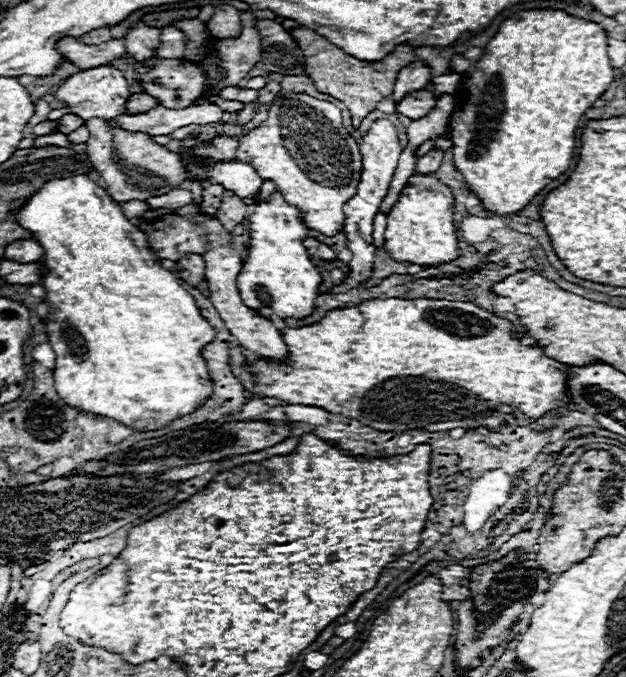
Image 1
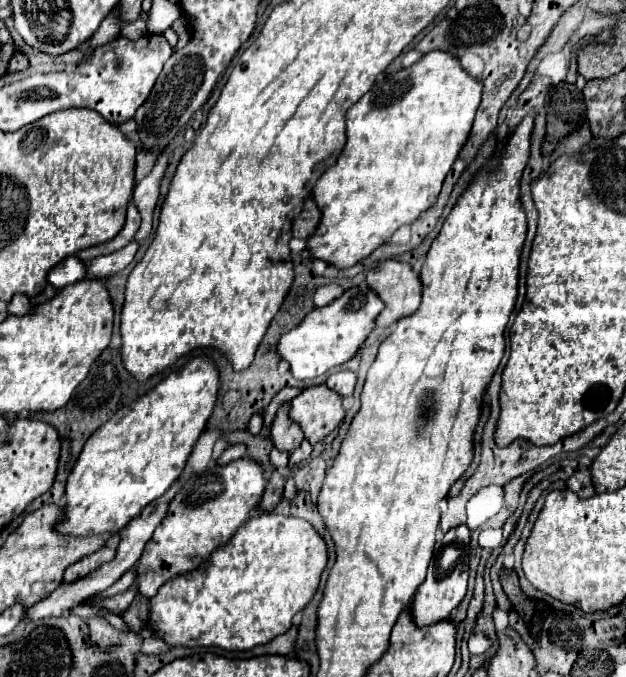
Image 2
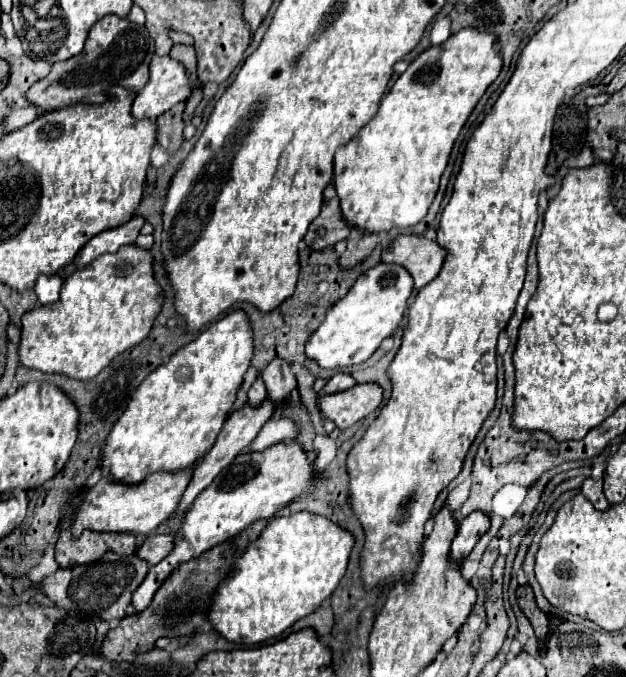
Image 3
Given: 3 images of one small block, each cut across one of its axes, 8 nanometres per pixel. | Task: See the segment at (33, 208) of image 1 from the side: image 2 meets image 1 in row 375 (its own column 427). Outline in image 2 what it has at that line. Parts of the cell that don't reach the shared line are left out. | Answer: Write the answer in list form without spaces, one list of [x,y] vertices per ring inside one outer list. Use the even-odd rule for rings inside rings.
[[[442,50],[428,52],[416,64],[402,68],[396,74],[388,74],[386,78],[378,78],[372,90],[348,110],[348,142],[338,162],[324,172],[314,186],[312,196],[322,212],[322,222],[314,236],[308,238],[310,254],[318,260],[324,258],[336,268],[350,268],[388,242],[400,226],[412,224],[424,210],[428,210],[436,202],[442,182],[468,138],[480,100],[480,80],[470,76],[456,56]]]

